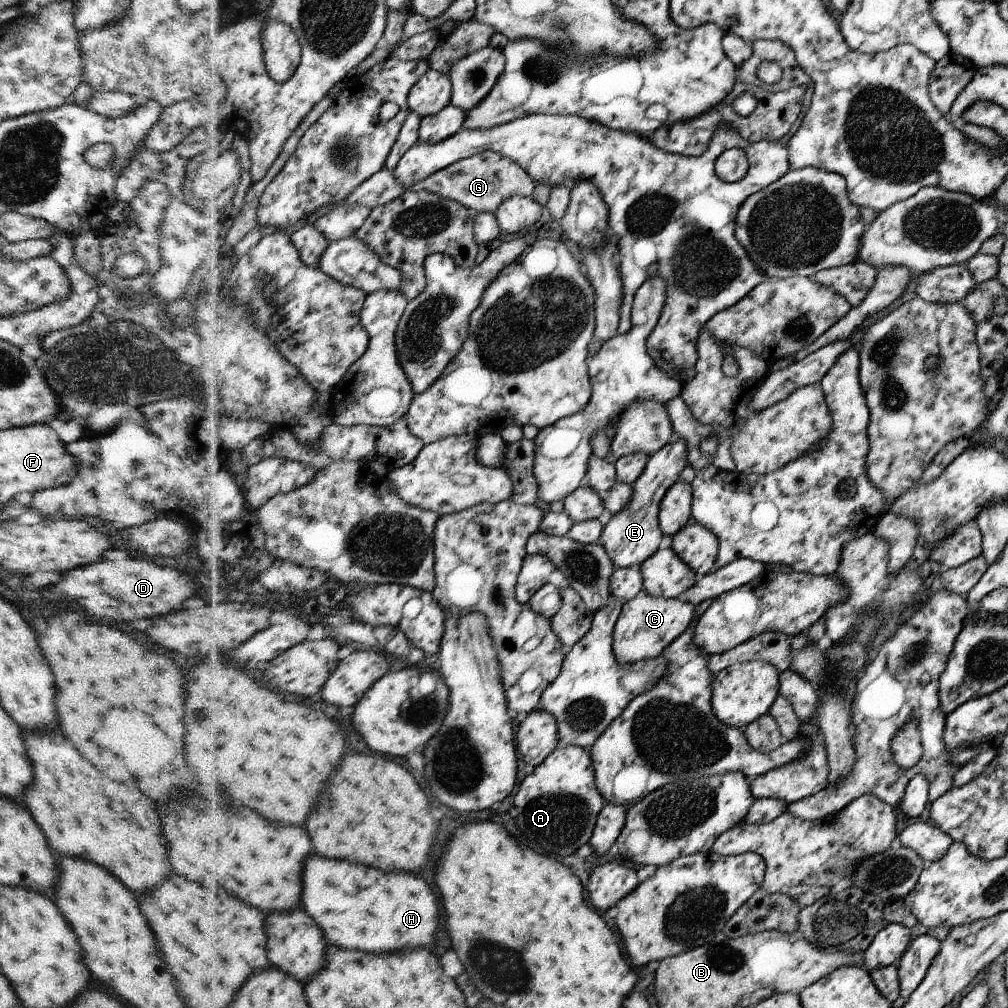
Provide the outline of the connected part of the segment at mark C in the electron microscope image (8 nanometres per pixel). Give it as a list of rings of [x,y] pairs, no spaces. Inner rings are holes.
[[[642,590],[621,608],[614,630],[614,653],[620,664],[655,659],[683,634],[697,619],[694,605],[681,598],[667,599],[650,596]]]

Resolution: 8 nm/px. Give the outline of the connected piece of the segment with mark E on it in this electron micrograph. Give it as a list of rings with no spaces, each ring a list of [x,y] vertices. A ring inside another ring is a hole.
[[[676,437],[666,447],[650,456],[646,470],[638,480],[631,485],[633,493],[627,505],[615,515],[607,516],[603,531],[598,542],[606,549],[616,569],[634,567],[648,560],[660,546],[662,532],[658,526],[658,504],[664,498],[665,492],[678,482],[681,472],[688,465],[688,448],[686,441]]]

